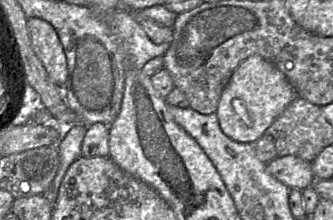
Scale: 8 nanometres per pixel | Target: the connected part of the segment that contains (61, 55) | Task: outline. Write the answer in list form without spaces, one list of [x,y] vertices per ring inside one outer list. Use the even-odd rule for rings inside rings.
[[[27,18],[32,48],[46,69],[49,79],[64,86],[67,79],[67,62],[63,46],[54,27],[47,21]]]

